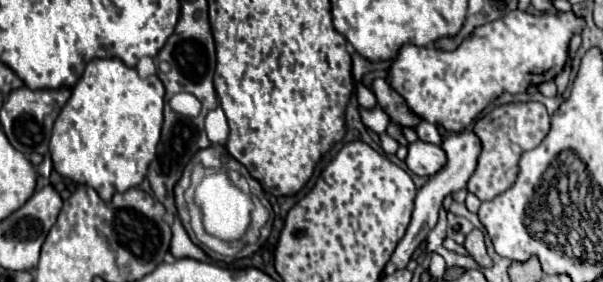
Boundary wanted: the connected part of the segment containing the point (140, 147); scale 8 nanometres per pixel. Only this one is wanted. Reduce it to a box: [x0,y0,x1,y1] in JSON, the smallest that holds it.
[50,58,166,200]

